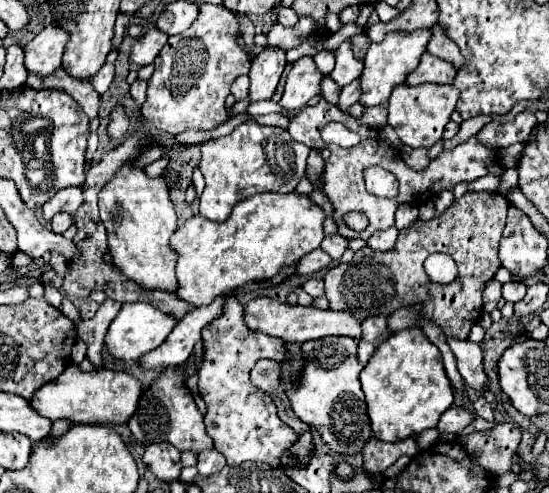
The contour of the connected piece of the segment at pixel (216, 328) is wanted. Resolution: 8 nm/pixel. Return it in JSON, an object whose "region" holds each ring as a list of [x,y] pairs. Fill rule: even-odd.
{"region":[[[227,296],[221,316],[203,328],[203,344],[205,344],[205,360],[199,370],[199,394],[207,404],[205,426],[207,426],[207,434],[215,442],[215,450],[219,450],[227,458],[227,464],[241,464],[247,460],[257,460],[257,462],[267,462],[267,464],[279,466],[281,452],[285,452],[297,440],[297,436],[279,418],[273,400],[265,392],[259,392],[259,388],[255,388],[249,382],[249,370],[261,358],[271,358],[271,360],[283,362],[285,360],[285,342],[279,338],[267,336],[263,332],[251,332],[243,322],[243,306],[239,304],[239,300],[235,296]]]}

